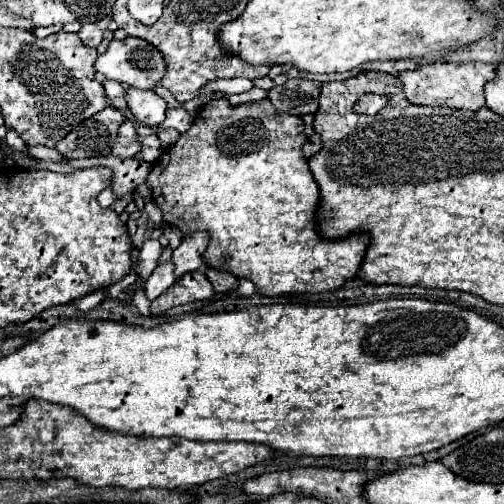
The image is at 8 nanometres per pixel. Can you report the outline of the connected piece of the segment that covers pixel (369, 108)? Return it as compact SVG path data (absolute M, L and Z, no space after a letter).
M365 94L359 100L359 104L355 106L357 112L363 114L375 114L379 108L383 108L388 104L388 97L386 95Z

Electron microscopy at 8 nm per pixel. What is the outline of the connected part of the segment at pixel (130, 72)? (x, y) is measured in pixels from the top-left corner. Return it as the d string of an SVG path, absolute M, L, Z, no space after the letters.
M111 40L109 48L95 60L95 70L109 80L151 90L161 82L163 56L145 40Z

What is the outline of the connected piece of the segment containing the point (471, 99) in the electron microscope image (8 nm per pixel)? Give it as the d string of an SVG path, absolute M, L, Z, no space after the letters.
M437 62L429 66L421 66L417 70L407 70L401 72L399 78L403 80L403 90L405 96L413 104L423 104L423 106L449 106L449 108L467 108L467 110L477 110L485 106L483 98L483 86L493 80L495 66L485 64L485 62L467 62L467 64L457 64L457 62Z

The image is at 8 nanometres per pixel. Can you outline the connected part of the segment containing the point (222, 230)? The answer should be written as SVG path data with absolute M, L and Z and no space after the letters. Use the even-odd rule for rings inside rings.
M219 98L219 100L211 100L207 106L205 106L205 120L201 116L195 118L193 126L189 128L189 132L181 134L181 138L177 140L177 144L173 144L151 168L149 176L147 176L147 184L153 192L153 200L157 202L157 206L163 210L163 220L175 228L179 228L183 234L191 234L191 232L197 232L197 230L205 230L209 232L209 248L205 252L205 264L211 264L215 268L227 268L229 272L233 272L237 278L247 278L251 280L259 290L261 294L265 296L279 296L279 294L305 294L305 292L331 292L331 290L339 290L347 280L353 280L357 278L359 270L361 270L361 264L363 264L363 256L365 256L365 250L367 250L367 234L363 232L351 232L349 236L345 238L339 238L339 240L325 240L317 228L315 228L315 208L319 208L319 202L321 202L321 196L319 196L319 186L309 170L309 164L307 164L307 158L303 156L303 144L307 142L307 136L303 134L305 130L305 124L303 124L303 118L295 116L295 114L287 114L287 112L277 112L275 106L271 104L269 98L265 100L259 100L259 102L247 102L247 104L239 104L239 106L231 106L227 98ZM235 242L235 252L233 256L227 260L223 256L223 250Z

